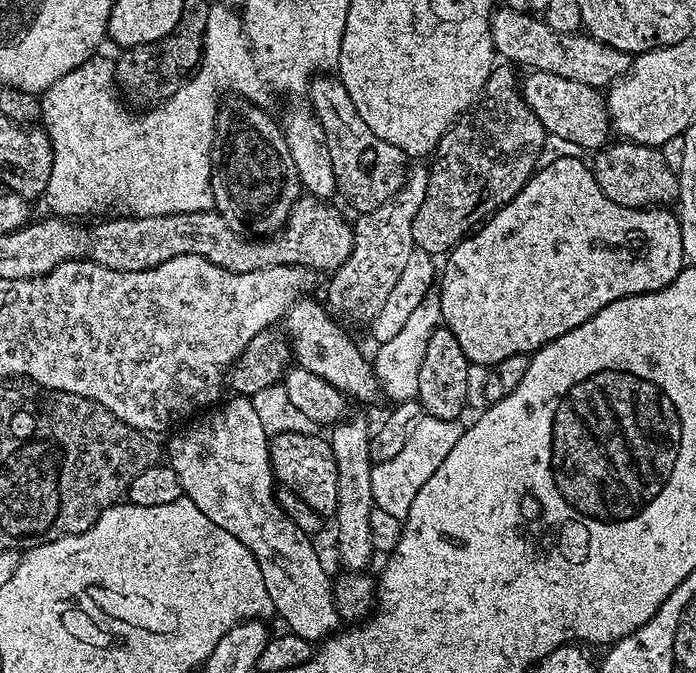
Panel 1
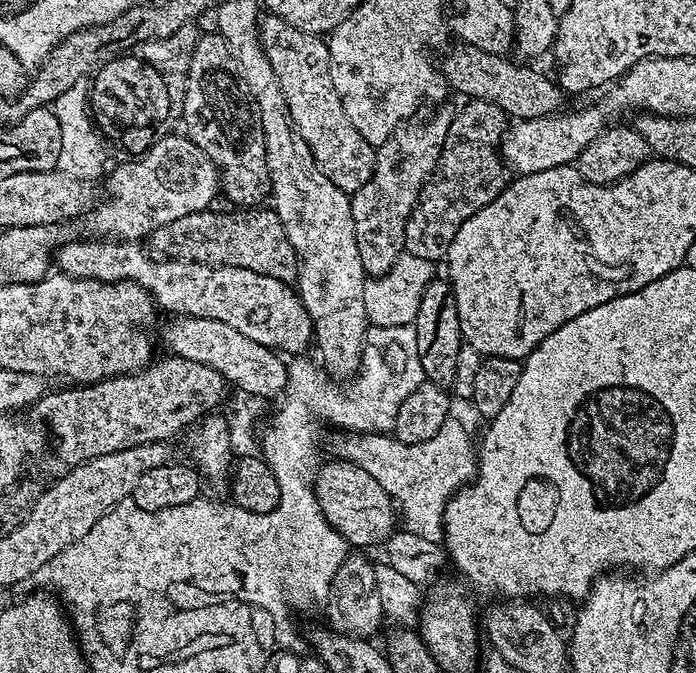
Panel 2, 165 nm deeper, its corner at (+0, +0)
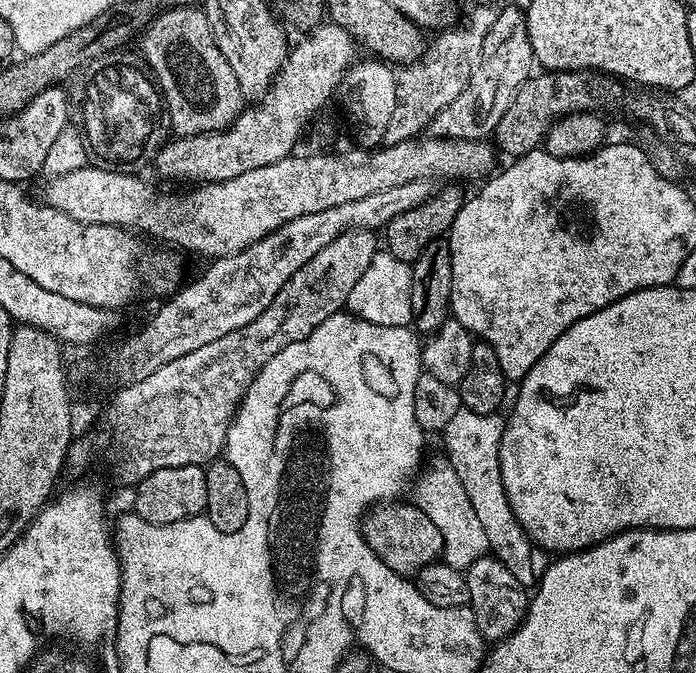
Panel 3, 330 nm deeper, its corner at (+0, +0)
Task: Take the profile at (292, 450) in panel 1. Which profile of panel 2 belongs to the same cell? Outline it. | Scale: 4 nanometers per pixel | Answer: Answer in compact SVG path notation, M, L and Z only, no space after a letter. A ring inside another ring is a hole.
M329 459L321 463L314 477L314 487L326 522L353 549L368 550L364 548L381 545L395 531L398 524L395 505L362 466L354 466L349 460Z

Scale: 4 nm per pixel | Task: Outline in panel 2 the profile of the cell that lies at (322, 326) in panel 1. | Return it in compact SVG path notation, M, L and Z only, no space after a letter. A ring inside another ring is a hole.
M87 238L88 240L76 240L63 245L55 253L54 264L65 276L73 276L79 280L101 280L107 284L117 284L128 280L131 284L142 286L148 295L152 297L159 309L174 312L176 316L202 317L212 320L220 320L237 329L242 335L264 347L276 352L300 356L307 346L309 348L312 339L312 323L305 307L302 306L299 295L295 289L285 281L271 278L270 275L257 274L252 270L241 267L217 267L216 265L192 263L189 260L170 260L157 258L140 249L139 243L131 240L114 240L111 238Z

